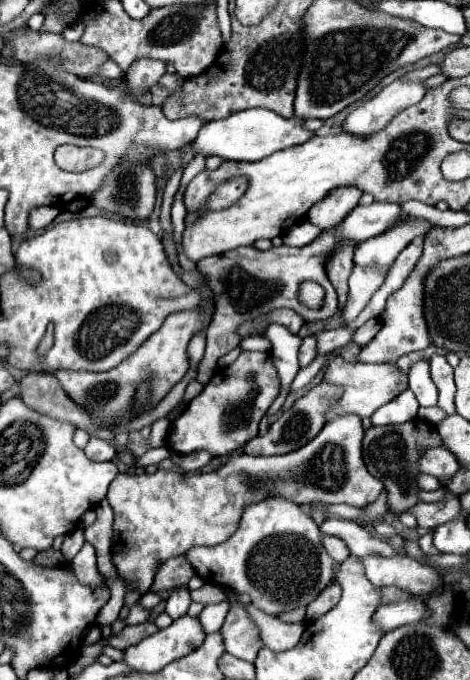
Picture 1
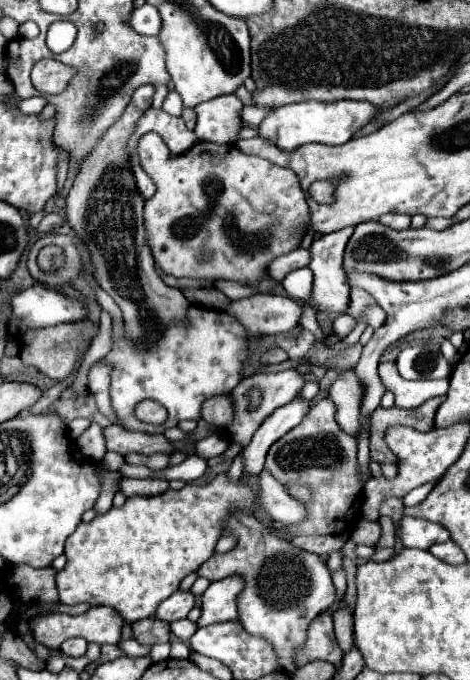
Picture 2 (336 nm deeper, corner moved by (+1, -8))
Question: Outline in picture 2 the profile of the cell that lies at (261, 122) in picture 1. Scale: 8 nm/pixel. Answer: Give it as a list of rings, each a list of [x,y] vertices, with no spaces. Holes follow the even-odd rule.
[[[303,101],[285,107],[277,107],[261,125],[259,133],[263,139],[277,143],[281,149],[297,149],[305,143],[343,145],[359,129],[371,123],[377,115],[377,107],[369,101]]]

